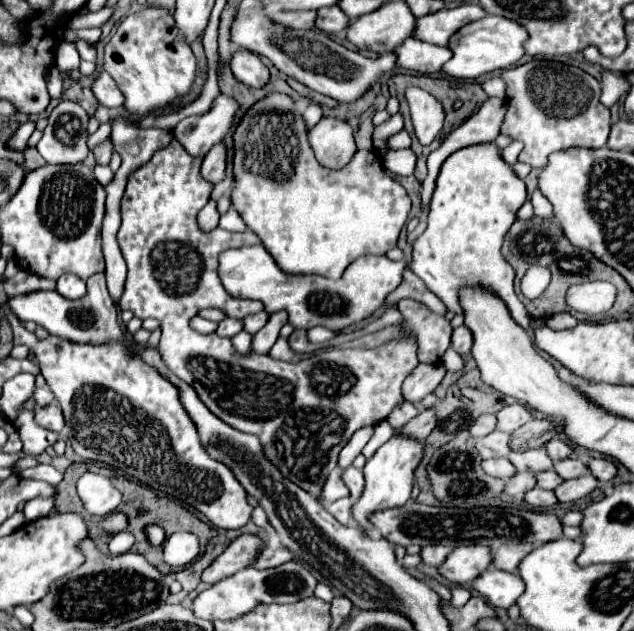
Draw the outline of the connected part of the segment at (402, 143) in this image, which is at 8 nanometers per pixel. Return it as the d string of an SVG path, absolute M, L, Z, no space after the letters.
M402 129L400 133L388 137L386 145L388 145L388 149L408 149L410 147L410 135Z

